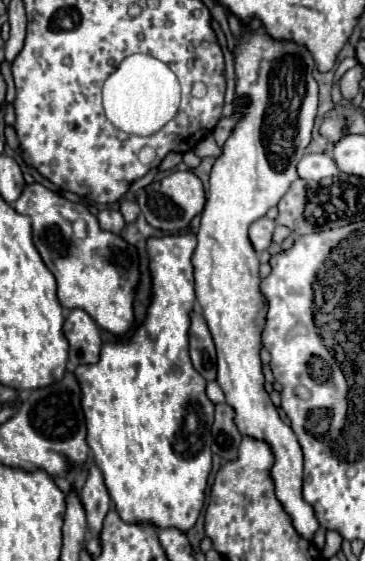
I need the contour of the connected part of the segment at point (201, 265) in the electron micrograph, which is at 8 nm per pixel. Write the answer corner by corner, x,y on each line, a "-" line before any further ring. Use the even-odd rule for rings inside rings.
251,18
251,22
245,24
243,28
247,28
247,30
243,30
241,40
239,40
239,42
235,44
235,48
233,48
233,58
235,58
235,80
237,80
237,82
235,82
235,98
237,98
237,102
239,102
241,98
247,98
247,104
241,104
241,102
239,102
239,104
235,106
235,114
239,114
241,118
239,118
237,124
233,126
233,132
231,132
231,136
227,138
227,142
223,144
223,148
221,148
221,156
215,158
215,164
213,164
213,170
211,170
211,178
209,178
209,196
207,196
205,212
201,214
201,226
199,226
199,230
197,230
197,248
195,248
195,252
193,252
195,294
197,294
197,302
199,302
201,310
203,310
203,316
205,316
205,320
207,320
207,324
209,324
209,330
211,330
211,334
213,334
215,346
217,346
217,382
219,382
219,386
221,386
223,392
225,392
225,402
235,410
235,424
237,424
237,428
239,428
239,432
241,432
243,436
263,440
263,442
267,442
267,444
271,446
271,452
273,452
273,458
275,458
273,468
271,468
271,478
273,478
273,484
275,484
275,496
277,496
277,500
281,502
283,510
289,514
291,524
293,524
293,528
297,530
297,534
299,534
301,538
305,538
305,540
311,542
313,536
315,536
315,532
319,530
319,520
317,520
317,516
315,516
315,512
313,512
313,506
307,504
307,502
303,500
303,496
301,496
301,478
303,478
303,454
301,454
301,446
299,446
297,436
293,434
293,430
291,430
291,428
279,418
277,408
273,406
269,394
267,394
265,388
263,388
263,382
265,382
265,380
263,380
263,374
261,374
261,358
259,358
259,350
261,350
261,328
263,328
263,322
265,322
265,298
263,298
261,292
259,292
259,260
257,260
257,254
253,252
253,246
249,244
247,228
249,228
255,220
263,218
263,216
267,214
269,208
277,206
279,200
281,200
281,198
285,196
285,192
289,190
289,186
299,178
297,172
295,172
295,166
297,166
297,160
301,160
301,156
305,154
307,144
311,142
311,130
313,130
315,114
317,114
319,84
317,84
317,80
313,78
313,70
315,70
313,54
311,54
305,46
295,44
293,40
275,40
273,36
267,34
267,30
265,30
265,26
263,26
263,22
261,22
259,18

